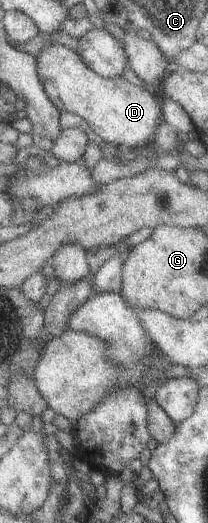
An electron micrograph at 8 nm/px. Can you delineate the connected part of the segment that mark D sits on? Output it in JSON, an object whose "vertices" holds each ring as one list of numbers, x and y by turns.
{"vertices":[[46,44,35,58,37,76,44,93,60,111,79,116,98,135,100,142,125,150,138,150,148,144,162,122,162,104,154,98,147,85,131,84,122,76,103,78,97,76,76,50,60,44]]}

